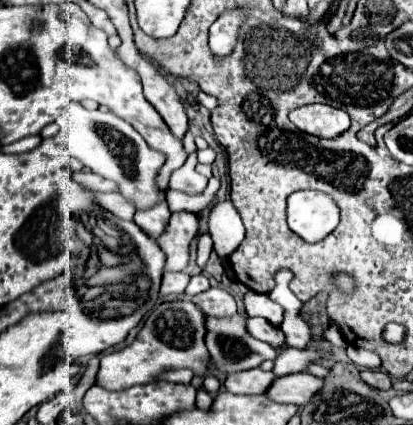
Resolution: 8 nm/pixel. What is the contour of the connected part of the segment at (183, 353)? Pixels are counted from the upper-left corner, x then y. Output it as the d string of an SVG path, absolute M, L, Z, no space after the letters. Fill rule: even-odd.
M189 299L161 301L149 313L143 329L131 345L101 357L97 385L115 391L129 389L133 385L155 381L159 373L177 367L189 367L193 373L203 375L209 363L211 359L205 347L205 315Z

